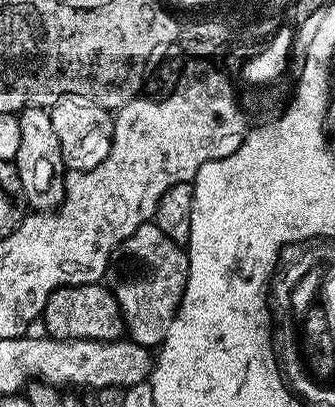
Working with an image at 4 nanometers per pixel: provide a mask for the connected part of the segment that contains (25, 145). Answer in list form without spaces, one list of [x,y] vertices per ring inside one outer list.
[[[27,106],[17,114],[21,138],[17,141],[17,171],[23,183],[26,203],[34,211],[52,212],[65,198],[65,175],[67,173],[58,137],[51,124],[49,110],[43,106]]]

